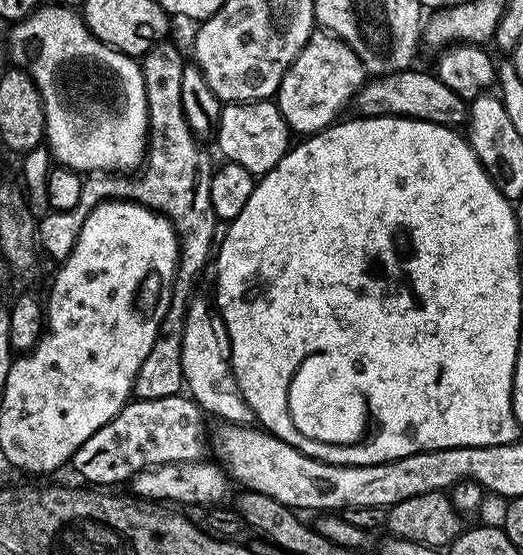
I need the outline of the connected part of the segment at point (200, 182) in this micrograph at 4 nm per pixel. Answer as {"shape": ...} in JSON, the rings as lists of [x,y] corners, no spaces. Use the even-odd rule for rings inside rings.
{"shape":[[[162,42],[155,45],[151,51],[146,52],[140,61],[141,73],[145,79],[145,89],[147,90],[147,106],[149,107],[149,143],[147,145],[147,155],[140,169],[138,180],[129,180],[125,174],[93,174],[82,183],[79,190],[79,202],[69,211],[50,211],[38,221],[38,239],[40,241],[49,240],[47,248],[50,256],[55,262],[65,260],[69,256],[74,244],[77,241],[83,223],[87,220],[87,215],[95,206],[99,206],[104,200],[114,198],[132,198],[148,208],[156,208],[161,215],[168,218],[177,231],[179,241],[179,255],[177,257],[177,277],[173,282],[173,294],[171,306],[161,323],[160,334],[156,338],[155,346],[151,353],[140,367],[136,382],[133,384],[134,397],[140,400],[150,400],[151,398],[165,398],[178,395],[184,389],[182,378],[182,338],[183,326],[186,324],[186,310],[189,305],[191,293],[199,273],[205,267],[210,267],[211,257],[215,252],[215,241],[219,236],[219,221],[215,210],[211,206],[211,178],[215,171],[215,164],[209,161],[209,156],[205,153],[202,141],[191,130],[187,118],[183,112],[183,94],[181,93],[181,79],[183,70],[187,63],[186,57],[181,57],[181,52],[170,42]]]}

